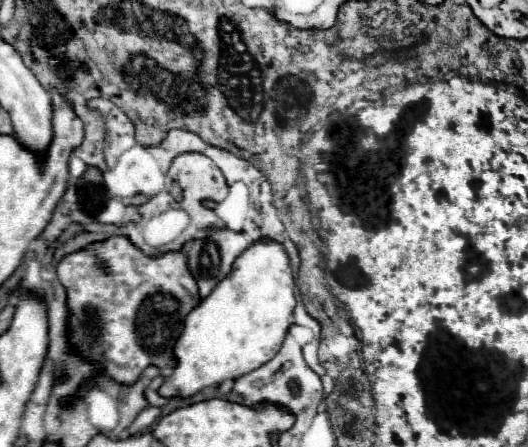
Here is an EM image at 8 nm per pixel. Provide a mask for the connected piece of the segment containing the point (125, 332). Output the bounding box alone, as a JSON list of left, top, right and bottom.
[57,237,201,385]

